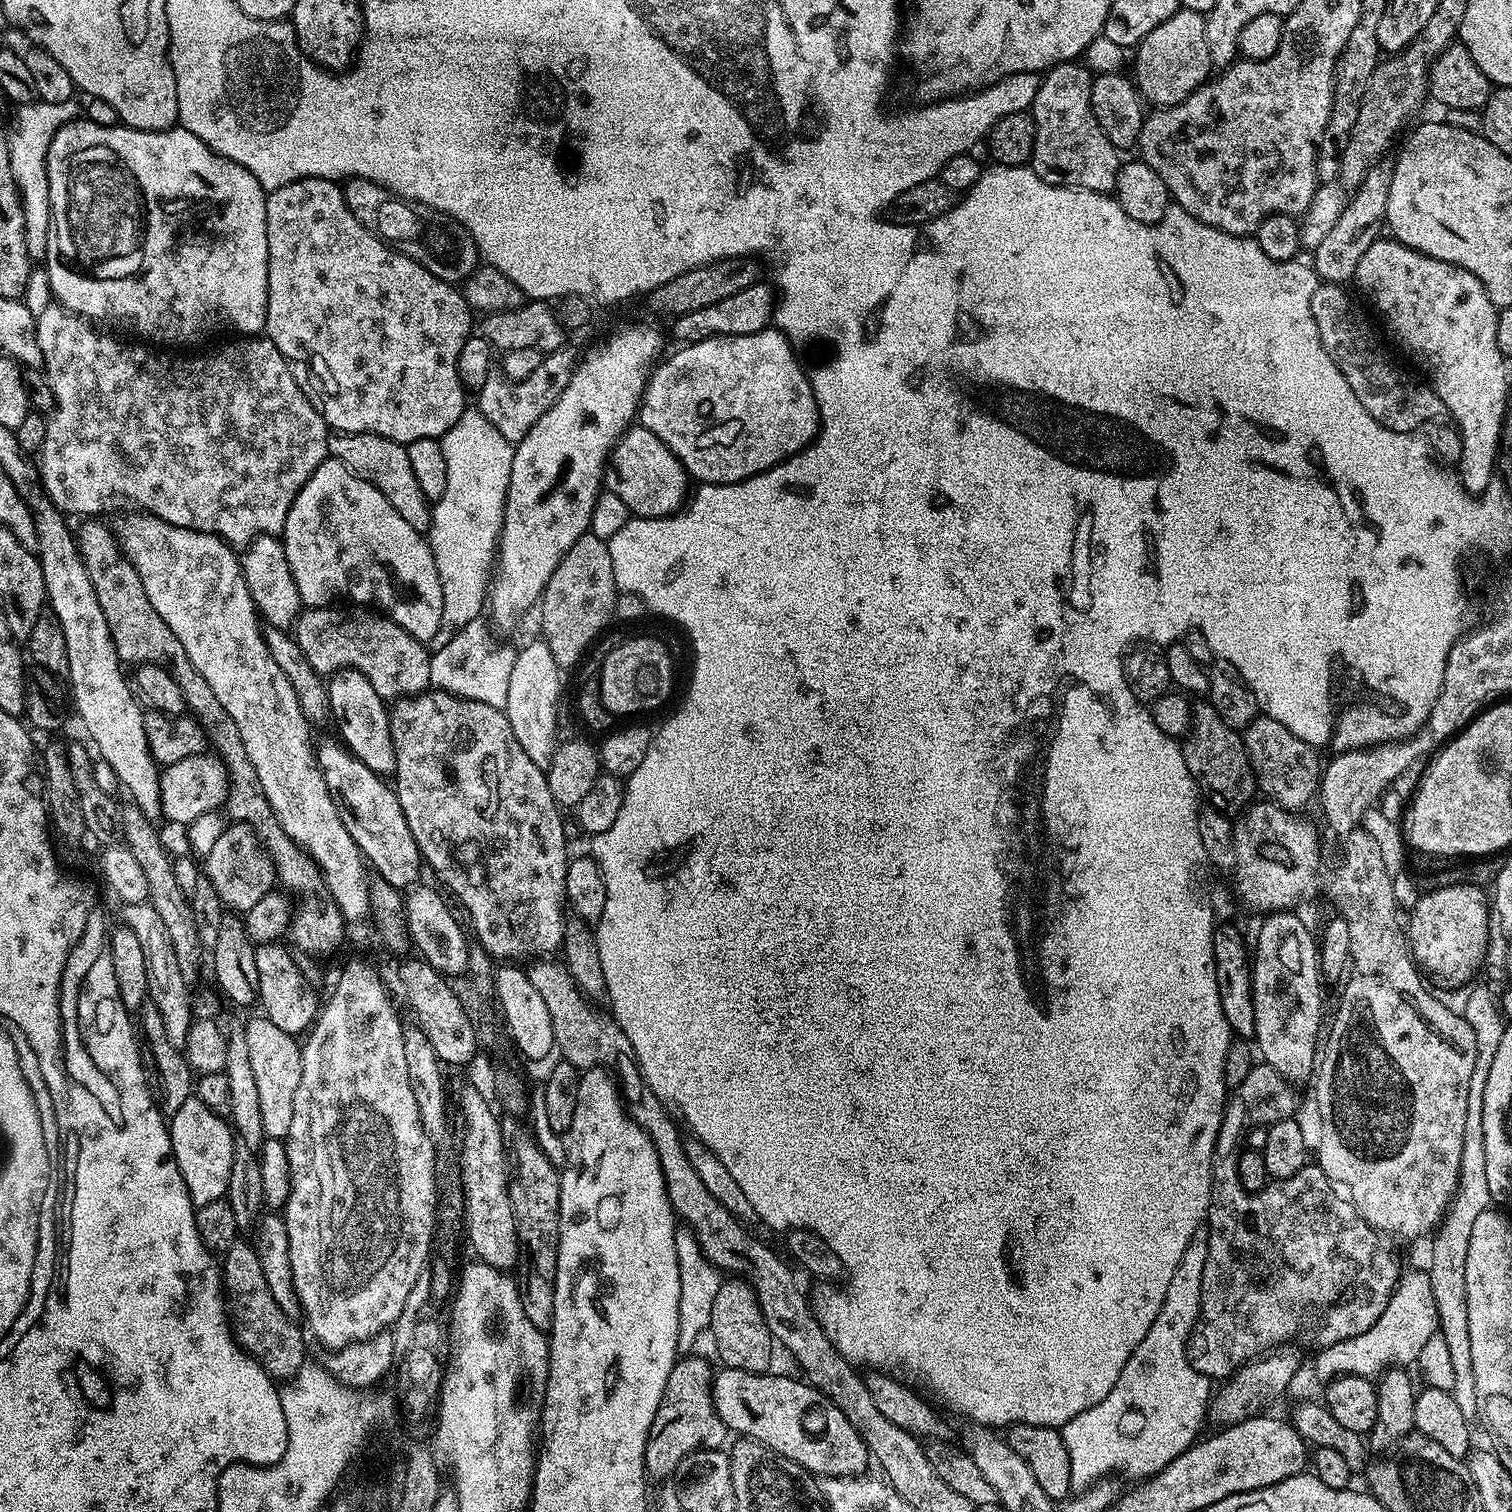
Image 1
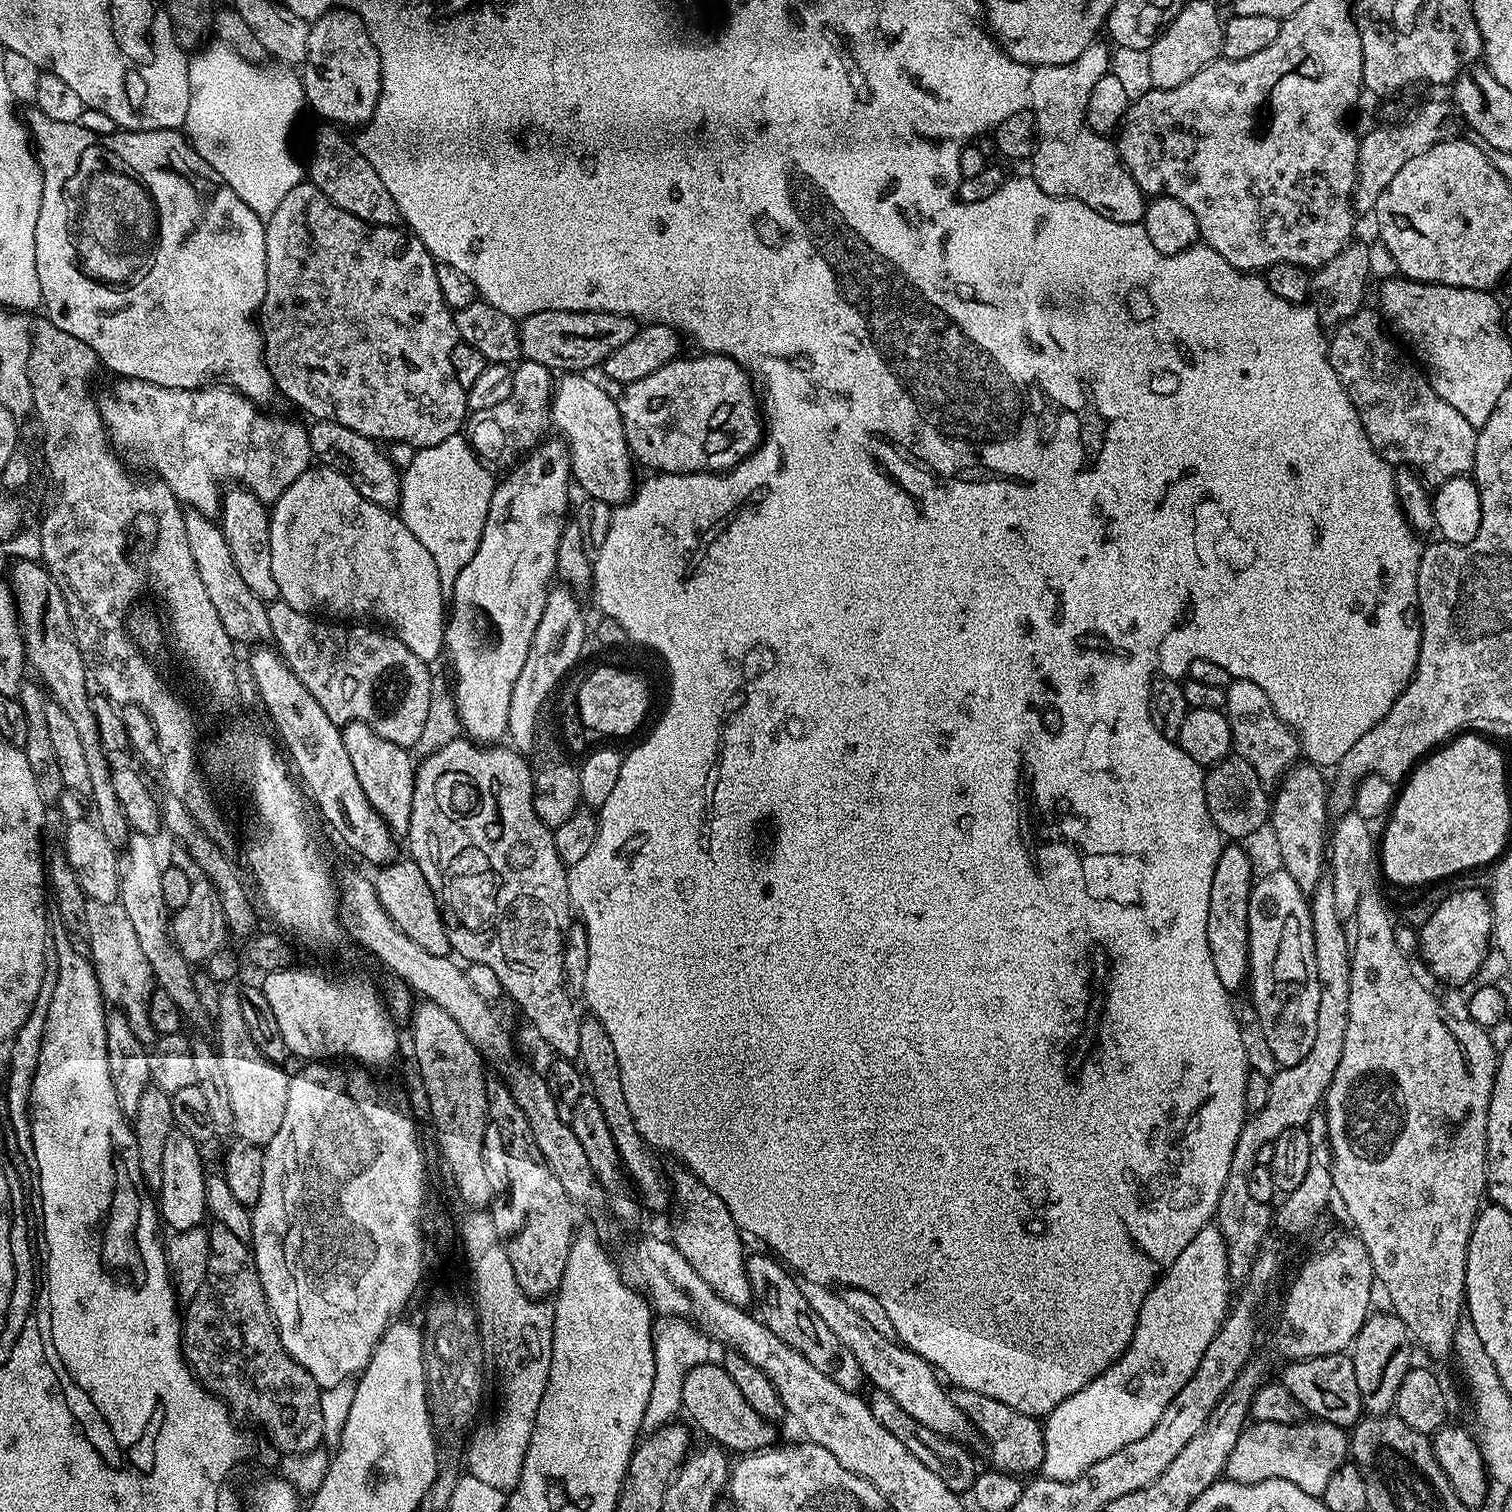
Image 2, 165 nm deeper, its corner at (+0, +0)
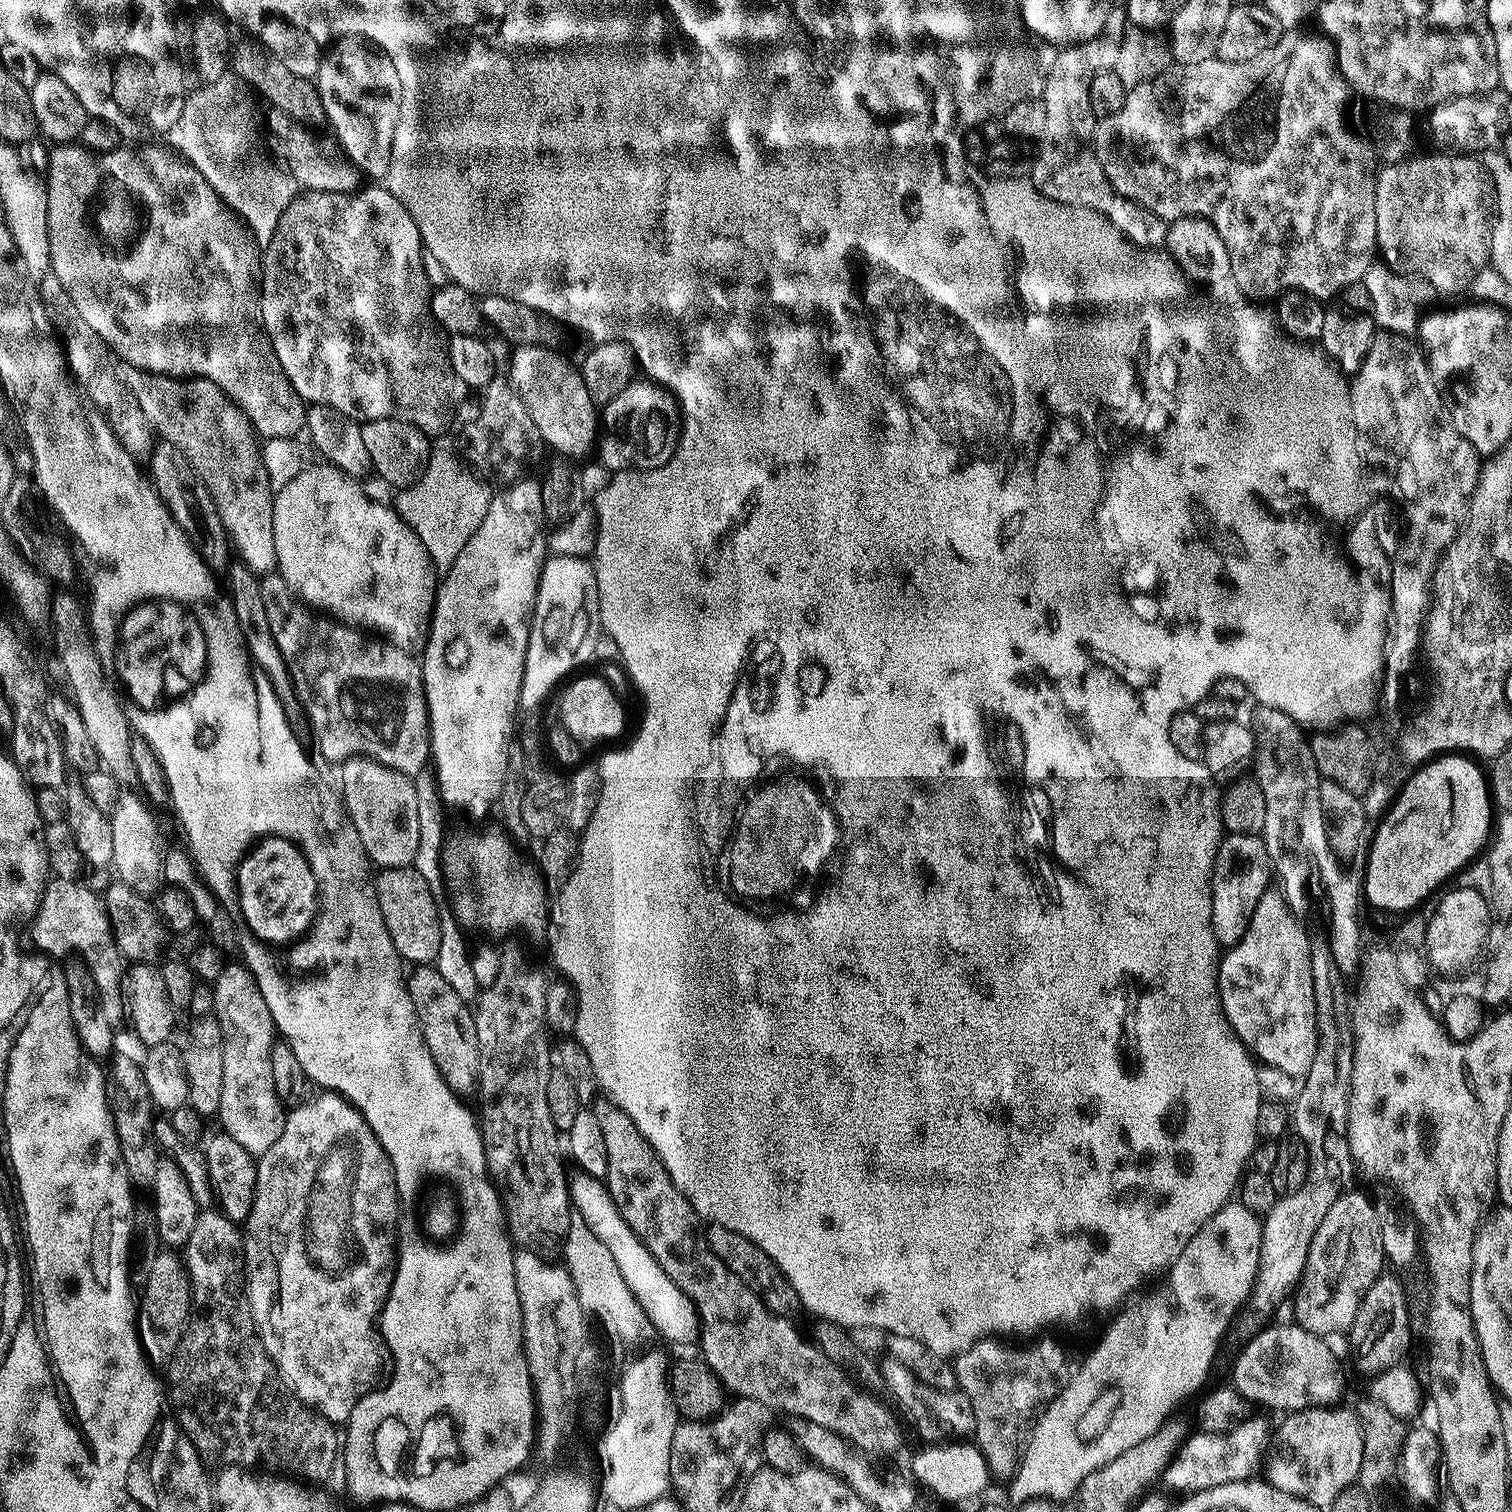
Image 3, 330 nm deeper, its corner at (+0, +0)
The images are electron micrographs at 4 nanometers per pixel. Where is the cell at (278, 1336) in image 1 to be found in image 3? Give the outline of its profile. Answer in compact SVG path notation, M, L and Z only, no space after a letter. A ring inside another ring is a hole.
M215 1207L197 1211L194 1218L194 1230L182 1249L182 1259L184 1265L188 1267L188 1277L192 1283L192 1312L188 1315L188 1325L184 1328L180 1345L176 1348L176 1354L166 1368L166 1371L168 1371L166 1384L170 1389L170 1403L177 1420L180 1422L180 1429L186 1433L188 1440L195 1446L201 1457L208 1462L213 1460L216 1466L230 1464L263 1466L265 1469L275 1470L277 1473L287 1474L289 1477L299 1478L304 1482L324 1482L320 1480L329 1479L335 1470L335 1460L342 1452L341 1437L339 1435L336 1437L337 1425L333 1421L326 1419L321 1412L317 1412L311 1405L298 1399L295 1392L284 1383L284 1378L280 1375L280 1369L276 1367L272 1357L264 1349L263 1342L260 1341L260 1331L256 1328L252 1311L248 1305L248 1293L244 1279L244 1237L241 1225L235 1224L230 1218L226 1218L224 1213Z

